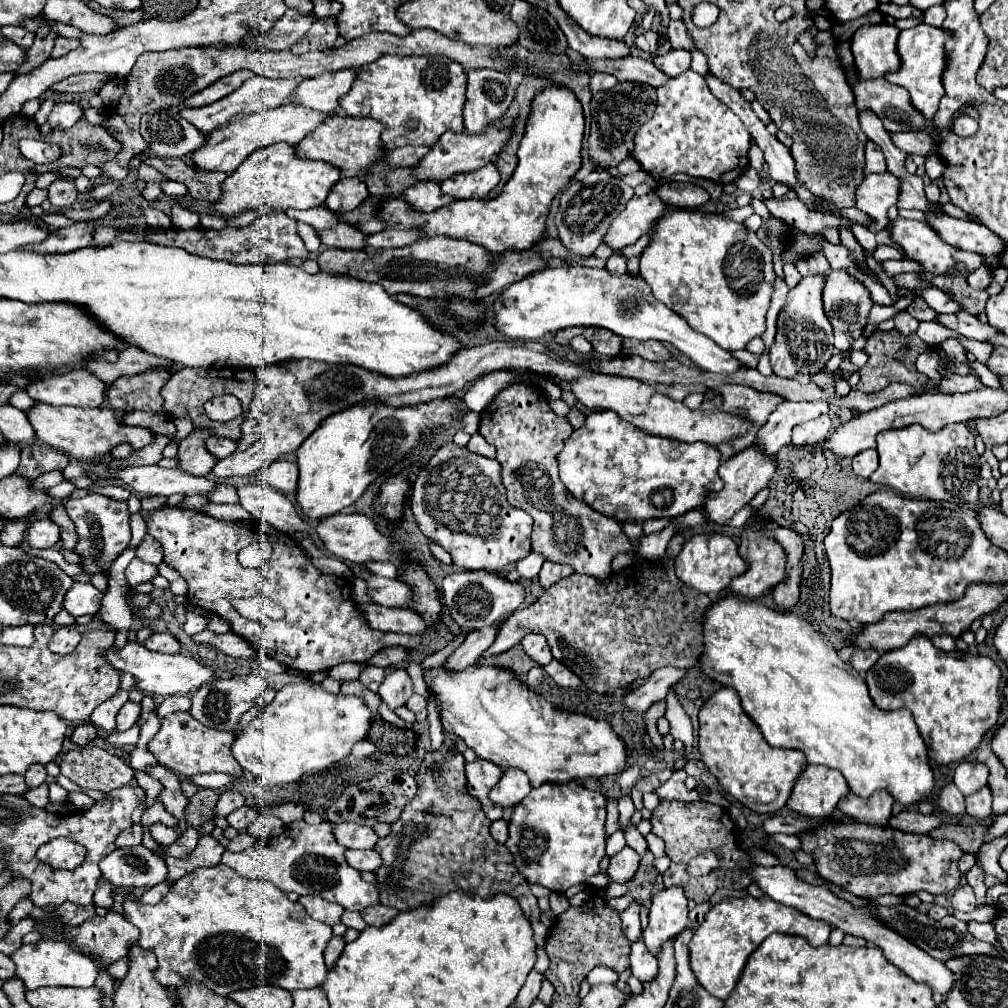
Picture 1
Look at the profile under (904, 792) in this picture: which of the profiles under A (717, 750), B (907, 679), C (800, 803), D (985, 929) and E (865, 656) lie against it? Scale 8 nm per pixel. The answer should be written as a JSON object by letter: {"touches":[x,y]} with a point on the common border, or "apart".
{"A":{"touches":[760,730]},"B":{"touches":[896,709]},"C":{"touches":[836,770]},"D":"apart","E":{"touches":[855,670]}}

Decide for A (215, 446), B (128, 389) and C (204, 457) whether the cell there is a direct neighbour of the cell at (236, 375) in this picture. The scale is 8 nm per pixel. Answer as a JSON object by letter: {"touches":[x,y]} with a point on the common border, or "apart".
{"A":{"touches":[226,437]},"B":{"touches":[161,392]},"C":{"touches":[207,427]}}

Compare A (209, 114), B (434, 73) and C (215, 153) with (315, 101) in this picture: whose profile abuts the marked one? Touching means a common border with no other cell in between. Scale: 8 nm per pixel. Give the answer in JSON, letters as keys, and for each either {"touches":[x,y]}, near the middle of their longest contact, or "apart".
{"A":{"touches":[293,90]},"B":{"touches":[348,89]},"C":{"touches":[307,108]}}

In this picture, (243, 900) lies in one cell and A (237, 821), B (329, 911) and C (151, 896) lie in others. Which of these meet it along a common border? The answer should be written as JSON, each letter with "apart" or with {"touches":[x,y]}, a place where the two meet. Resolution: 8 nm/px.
{"A":"apart","B":{"touches":[312,917]},"C":{"touches":[159,900]}}

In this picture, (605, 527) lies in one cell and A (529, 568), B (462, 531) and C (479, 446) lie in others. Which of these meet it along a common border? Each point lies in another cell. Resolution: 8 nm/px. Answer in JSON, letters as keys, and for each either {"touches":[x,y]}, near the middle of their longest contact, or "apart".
{"A":{"touches":[539,553]},"B":{"touches":[512,505]},"C":{"touches":[488,442]}}

